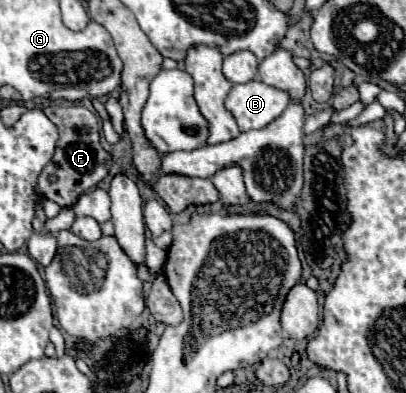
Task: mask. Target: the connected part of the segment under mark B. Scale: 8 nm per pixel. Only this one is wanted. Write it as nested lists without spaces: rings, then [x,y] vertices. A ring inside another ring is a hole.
[[[249,80],[231,88],[225,106],[235,116],[239,130],[245,132],[271,124],[285,112],[289,102],[289,92],[263,84],[261,80]]]

